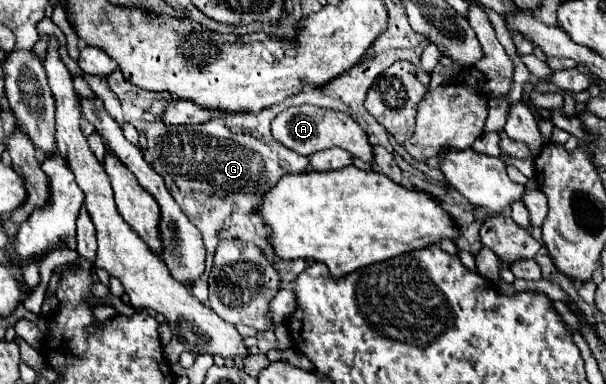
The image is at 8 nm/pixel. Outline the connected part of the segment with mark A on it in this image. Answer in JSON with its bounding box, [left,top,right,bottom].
[272,105,374,165]

